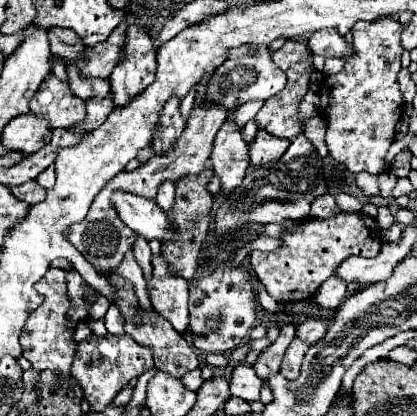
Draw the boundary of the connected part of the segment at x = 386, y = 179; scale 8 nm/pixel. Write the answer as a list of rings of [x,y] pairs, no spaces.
[[[386,171],[386,173],[380,175],[380,195],[382,195],[384,199],[388,199],[388,201],[394,201],[394,199],[390,197],[390,191],[394,189],[396,179],[398,179],[398,177],[396,177],[392,171]]]

